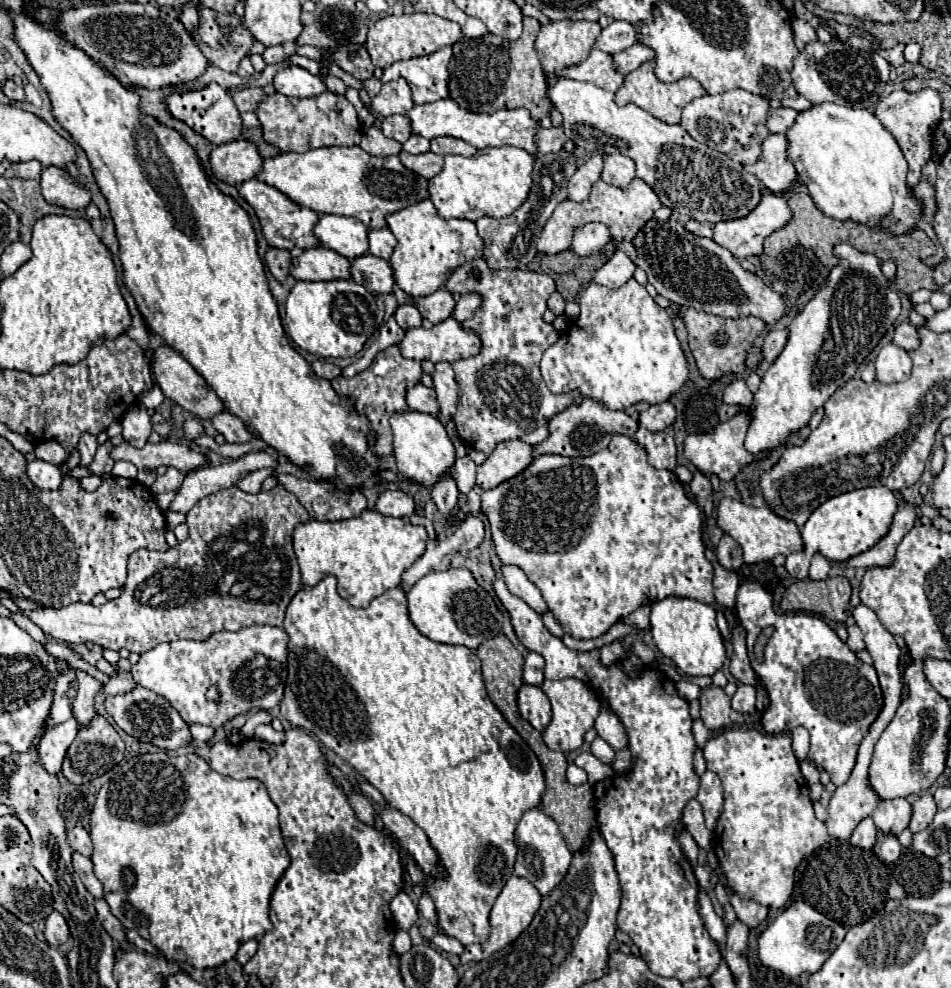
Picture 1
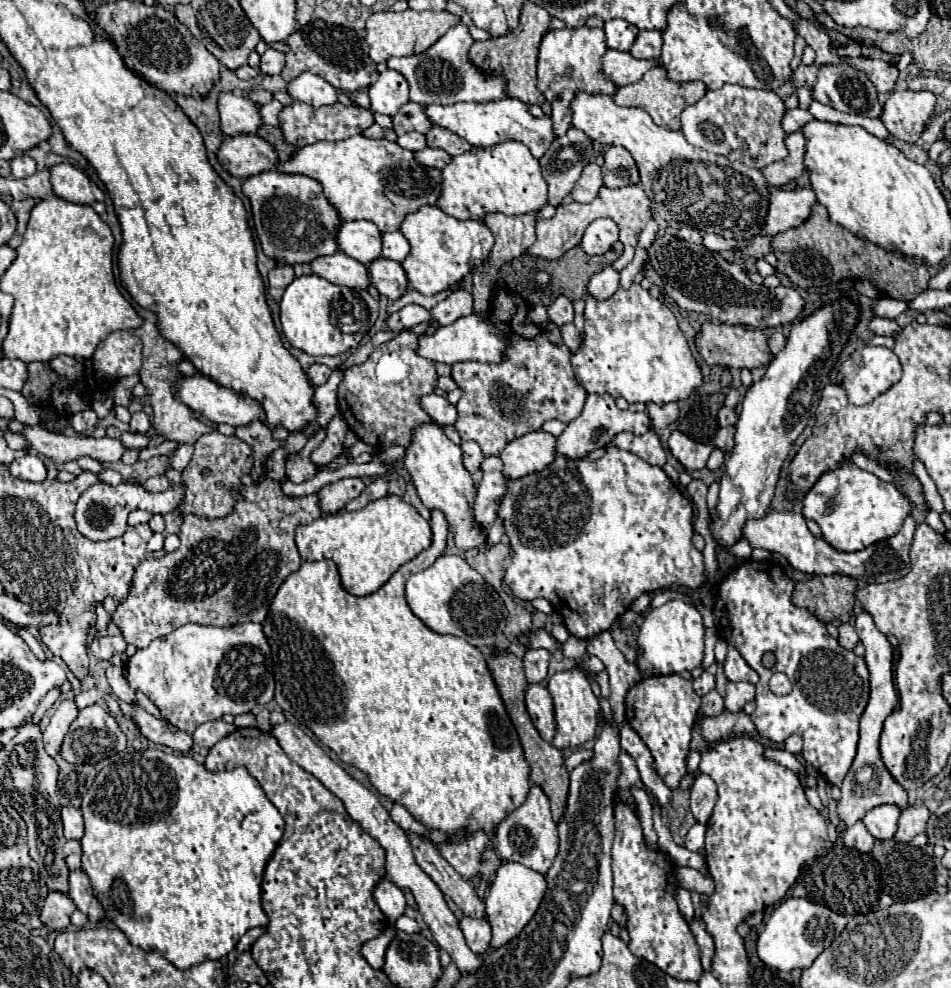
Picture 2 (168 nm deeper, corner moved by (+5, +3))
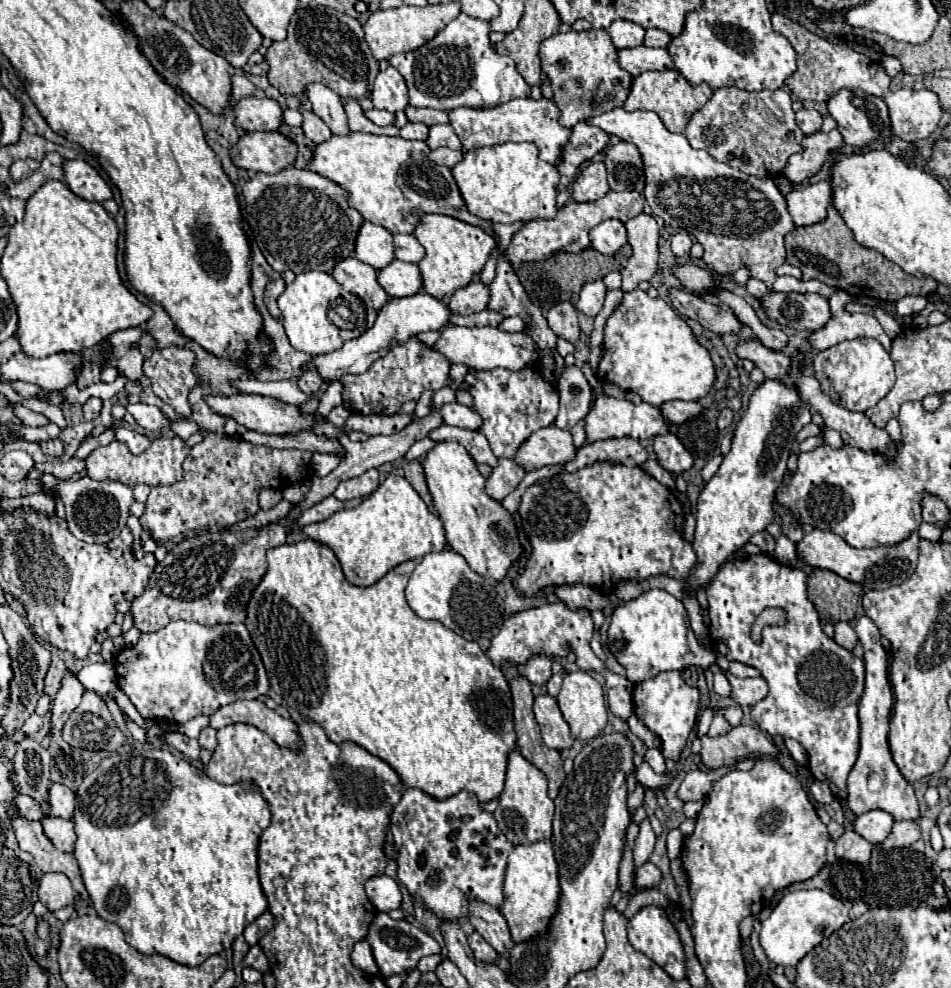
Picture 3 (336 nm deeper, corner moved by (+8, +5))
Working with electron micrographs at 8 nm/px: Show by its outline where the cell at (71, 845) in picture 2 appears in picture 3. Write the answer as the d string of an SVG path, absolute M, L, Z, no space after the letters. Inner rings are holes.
M48 815L42 819L42 825L54 847L58 847L60 851L70 851L70 853L74 851L76 833L74 833L74 823L70 819Z

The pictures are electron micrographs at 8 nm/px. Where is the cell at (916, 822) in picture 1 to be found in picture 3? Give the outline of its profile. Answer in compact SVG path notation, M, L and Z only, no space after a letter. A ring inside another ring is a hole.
M896 821L892 827L892 833L882 843L884 849L892 847L910 847L914 841L920 839L920 827L916 821Z

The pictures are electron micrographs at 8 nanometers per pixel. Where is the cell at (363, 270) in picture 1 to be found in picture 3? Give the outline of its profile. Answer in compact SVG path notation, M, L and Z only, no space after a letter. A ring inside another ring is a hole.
M394 259L388 267L380 269L378 281L390 297L410 297L422 291L422 275L416 263Z

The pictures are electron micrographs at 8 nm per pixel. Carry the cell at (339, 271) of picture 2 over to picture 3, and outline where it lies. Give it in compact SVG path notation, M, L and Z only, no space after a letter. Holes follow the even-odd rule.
M356 257L344 259L340 261L334 271L332 277L352 295L360 297L366 307L380 311L388 301L388 293L382 289L382 285L378 283L378 271L374 267L370 267L368 263L358 261Z

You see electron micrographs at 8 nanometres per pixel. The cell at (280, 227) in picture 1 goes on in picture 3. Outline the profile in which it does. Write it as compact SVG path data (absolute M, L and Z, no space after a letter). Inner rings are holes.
M288 167L276 175L256 173L242 187L246 199L246 221L254 241L270 267L278 273L306 271L330 273L334 265L354 255L354 243L362 227L362 213L348 211L348 193L338 183L310 171Z

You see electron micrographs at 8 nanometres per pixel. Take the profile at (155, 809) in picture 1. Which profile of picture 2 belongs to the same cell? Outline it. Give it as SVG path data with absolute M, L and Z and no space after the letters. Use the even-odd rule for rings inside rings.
M157 749L121 753L117 757L111 757L109 765L97 773L93 785L89 787L87 795L83 797L81 813L85 819L85 835L81 839L83 871L91 879L93 891L105 909L105 917L109 921L113 921L129 937L129 941L133 945L137 945L145 951L159 951L175 967L189 969L189 967L199 965L203 961L225 957L229 951L235 949L237 941L249 929L265 927L269 923L269 919L261 907L261 881L263 881L263 871L283 837L283 817L273 807L273 803L267 799L259 781L253 779L245 767L211 773L201 763L197 763L193 757L187 757L187 755L163 753Z

